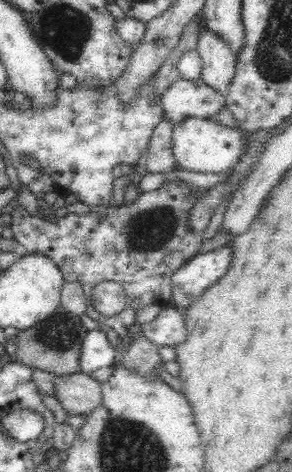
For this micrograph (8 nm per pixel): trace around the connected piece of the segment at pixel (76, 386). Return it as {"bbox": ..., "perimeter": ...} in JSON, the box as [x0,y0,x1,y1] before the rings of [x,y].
{"bbox":[55,372,103,416],"perimeter":[[[83,372],[56,376],[55,395],[69,415],[87,416],[103,405],[101,382]]]}

